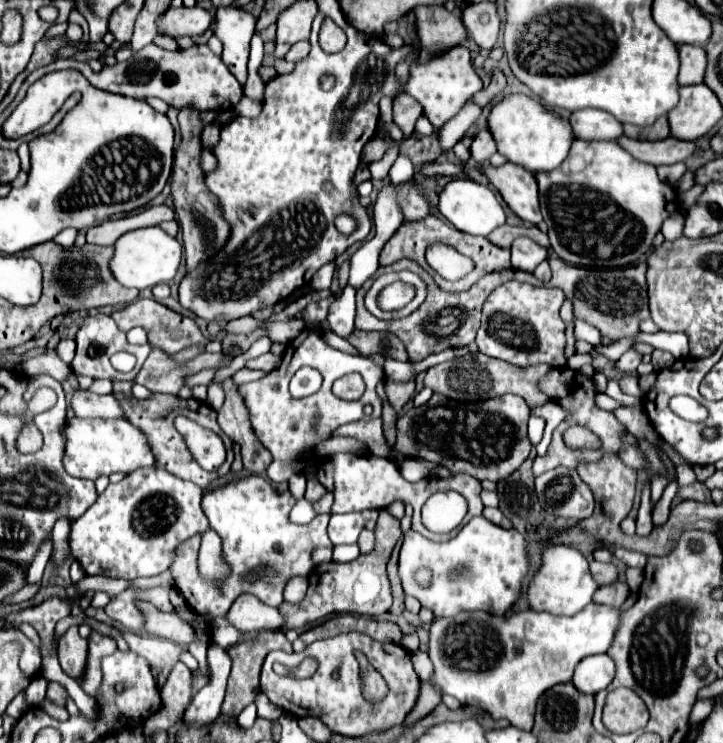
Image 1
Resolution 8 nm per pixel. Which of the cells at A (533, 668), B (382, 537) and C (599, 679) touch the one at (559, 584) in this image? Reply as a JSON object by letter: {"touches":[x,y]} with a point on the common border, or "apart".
{"A":{"touches":[560,614]},"B":"apart","C":"apart"}

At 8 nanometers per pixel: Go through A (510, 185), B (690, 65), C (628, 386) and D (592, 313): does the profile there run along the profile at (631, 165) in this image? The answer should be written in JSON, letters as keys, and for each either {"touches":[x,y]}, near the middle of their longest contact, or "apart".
{"A":{"touches":[538,196]},"B":"apart","C":"apart","D":{"touches":[580,266]}}

